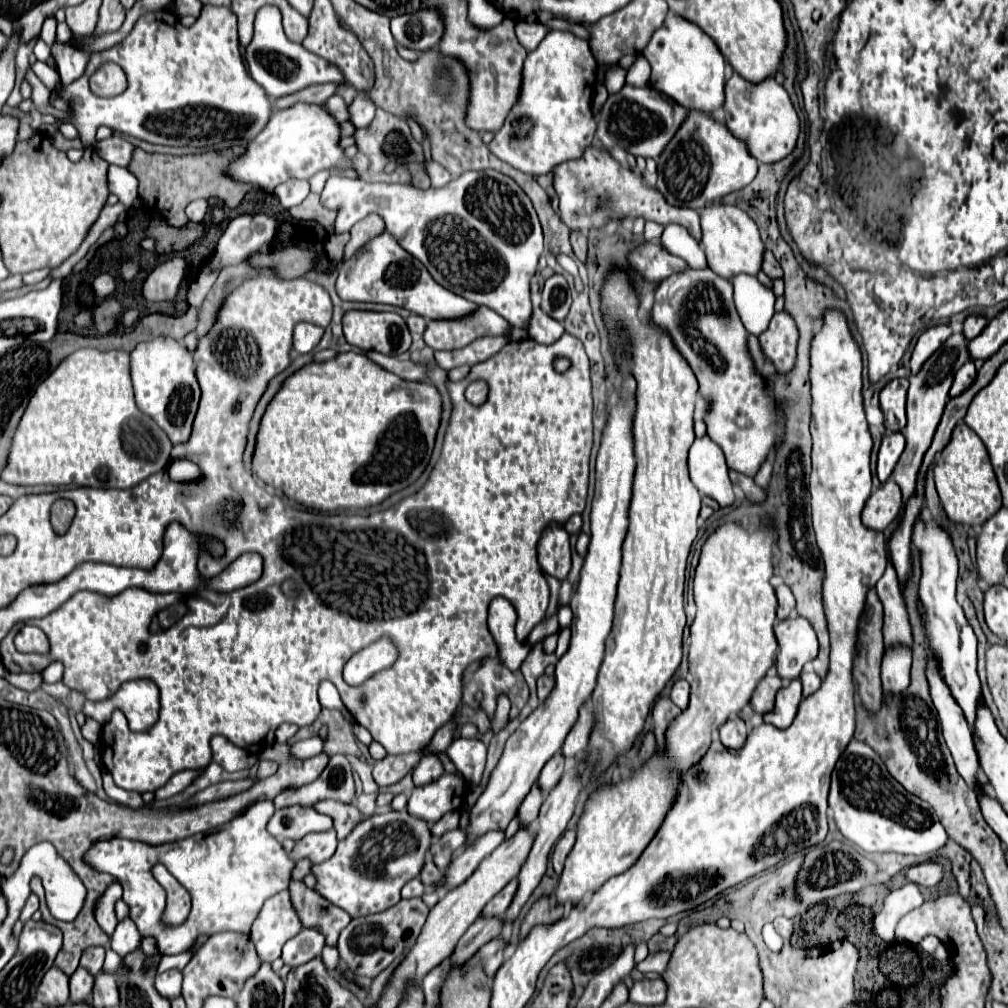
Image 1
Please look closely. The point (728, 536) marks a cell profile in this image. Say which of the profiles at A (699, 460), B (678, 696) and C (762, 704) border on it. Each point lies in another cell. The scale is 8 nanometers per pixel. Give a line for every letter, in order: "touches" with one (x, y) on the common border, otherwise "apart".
A: apart
B: touches (688, 696)
C: touches (755, 688)

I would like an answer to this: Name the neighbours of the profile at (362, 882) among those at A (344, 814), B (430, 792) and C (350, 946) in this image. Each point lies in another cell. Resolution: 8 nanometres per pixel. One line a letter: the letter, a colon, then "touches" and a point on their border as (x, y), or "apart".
A: touches (351, 830)
B: touches (417, 816)
C: touches (377, 912)

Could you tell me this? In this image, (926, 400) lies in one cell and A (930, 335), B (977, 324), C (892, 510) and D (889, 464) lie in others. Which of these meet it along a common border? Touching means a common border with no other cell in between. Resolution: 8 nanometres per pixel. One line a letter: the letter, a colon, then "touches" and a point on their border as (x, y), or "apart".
A: touches (930, 355)
B: touches (964, 336)
C: touches (899, 491)
D: touches (901, 454)

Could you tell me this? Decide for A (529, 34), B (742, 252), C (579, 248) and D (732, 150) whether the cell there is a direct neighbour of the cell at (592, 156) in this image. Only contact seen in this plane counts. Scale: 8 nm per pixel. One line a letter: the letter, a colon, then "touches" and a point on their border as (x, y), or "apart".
A: apart
B: touches (700, 227)
C: touches (579, 229)
D: touches (684, 207)

